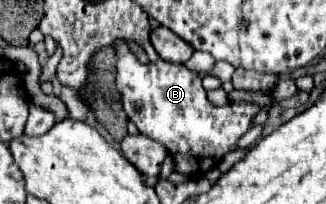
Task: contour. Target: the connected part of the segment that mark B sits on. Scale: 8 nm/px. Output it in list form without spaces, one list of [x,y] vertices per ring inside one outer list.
[[[116,39],[114,49],[116,49],[116,89],[120,93],[120,101],[122,101],[126,115],[138,127],[140,133],[152,137],[154,141],[162,143],[168,149],[168,153],[174,159],[174,171],[180,175],[198,177],[200,171],[212,169],[218,161],[224,159],[224,155],[238,149],[238,139],[252,127],[256,113],[262,109],[254,101],[240,101],[240,103],[228,101],[226,105],[216,107],[208,103],[200,77],[188,71],[184,65],[170,63],[164,59],[158,59],[156,63],[140,63],[134,57],[134,53],[128,49],[124,39],[122,41]]]

